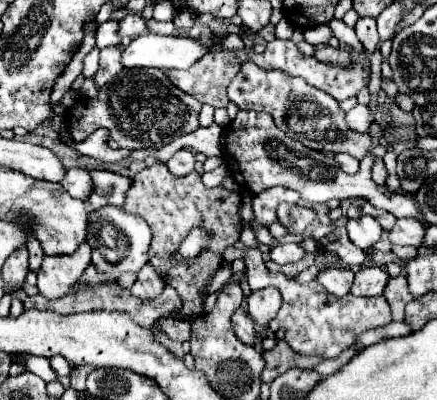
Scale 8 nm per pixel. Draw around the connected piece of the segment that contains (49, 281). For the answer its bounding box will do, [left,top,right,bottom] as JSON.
[38,242,90,298]

